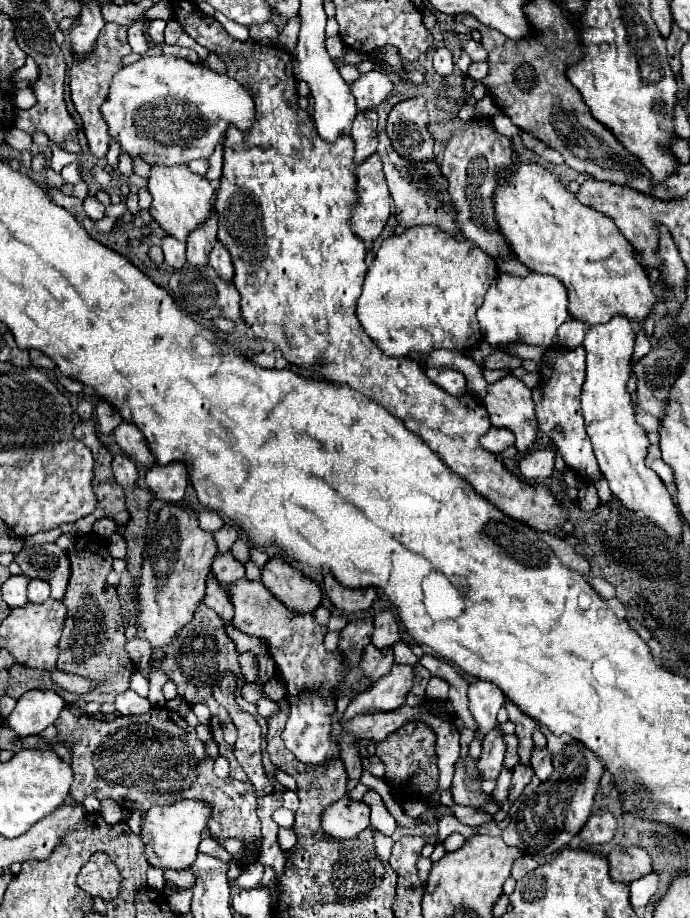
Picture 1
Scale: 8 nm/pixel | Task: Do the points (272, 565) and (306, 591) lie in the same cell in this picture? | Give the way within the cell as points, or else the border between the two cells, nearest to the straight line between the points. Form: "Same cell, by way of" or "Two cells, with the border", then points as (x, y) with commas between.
Same cell, by way of (274, 567), (286, 590)

